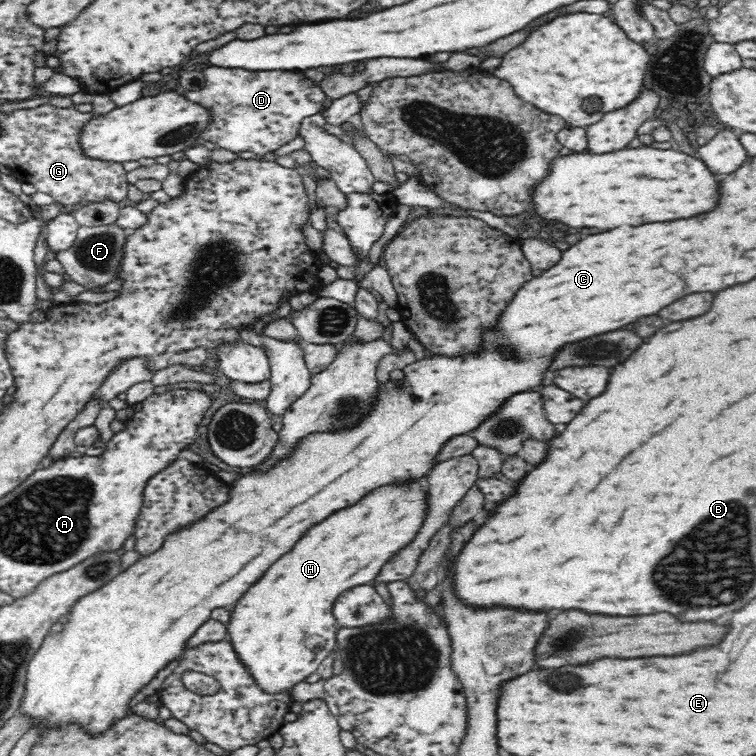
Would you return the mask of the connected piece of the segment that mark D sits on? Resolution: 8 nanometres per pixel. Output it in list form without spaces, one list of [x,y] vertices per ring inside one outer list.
[[[210,66],[204,70],[204,76],[206,76],[206,86],[197,91],[184,91],[183,95],[189,102],[194,102],[208,110],[210,120],[208,120],[208,126],[200,132],[200,137],[213,142],[218,149],[224,148],[235,153],[253,152],[261,157],[294,140],[299,136],[302,121],[323,110],[324,91],[318,84],[309,80],[303,71],[248,72],[248,70],[236,70],[236,68],[226,70],[226,68]]]

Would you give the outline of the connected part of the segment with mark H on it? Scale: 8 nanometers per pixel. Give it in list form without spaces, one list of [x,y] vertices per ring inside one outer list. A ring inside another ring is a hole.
[[[424,481],[412,482],[408,486],[384,486],[378,488],[376,492],[370,492],[368,498],[360,500],[360,504],[354,504],[352,508],[334,512],[334,516],[328,516],[328,520],[322,520],[322,524],[312,526],[312,530],[308,534],[304,534],[304,540],[300,540],[300,544],[296,544],[296,548],[292,548],[288,552],[288,556],[282,556],[268,572],[264,578],[260,578],[242,598],[238,599],[234,608],[230,610],[231,619],[226,624],[227,638],[234,647],[234,654],[238,655],[240,664],[248,669],[248,675],[252,675],[252,682],[256,683],[256,687],[268,695],[278,695],[280,693],[290,693],[290,690],[298,684],[304,682],[308,676],[317,672],[318,667],[326,660],[327,656],[314,656],[314,652],[332,652],[337,648],[337,629],[336,619],[332,614],[332,606],[335,600],[344,592],[351,590],[353,587],[358,587],[364,584],[371,584],[376,574],[380,572],[380,568],[400,550],[404,545],[408,544],[414,534],[420,530],[420,526],[424,523],[426,515],[426,489]]]

